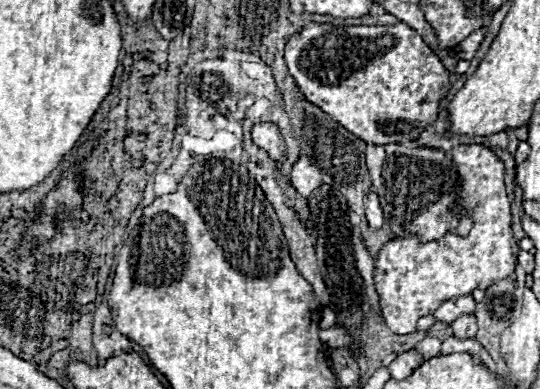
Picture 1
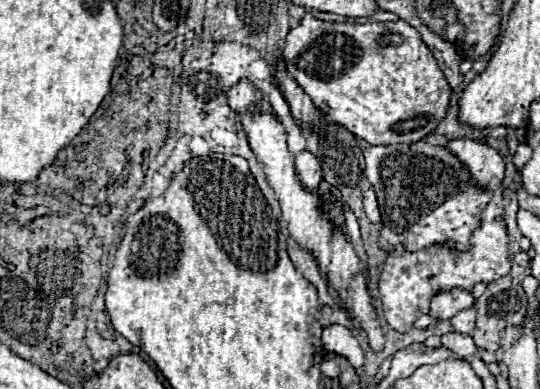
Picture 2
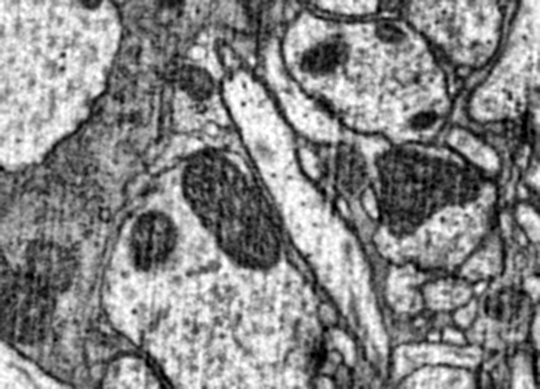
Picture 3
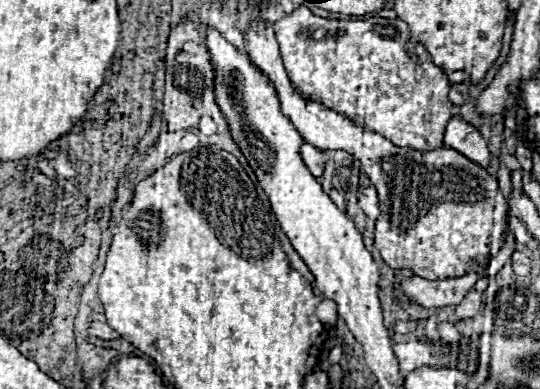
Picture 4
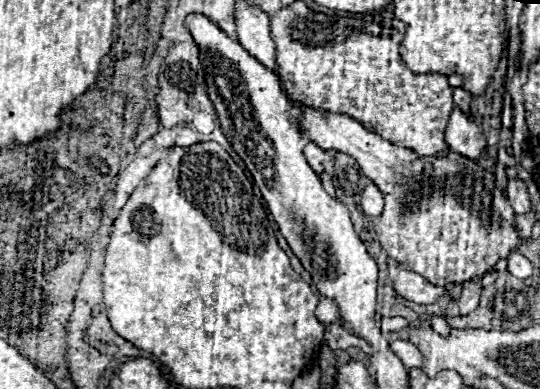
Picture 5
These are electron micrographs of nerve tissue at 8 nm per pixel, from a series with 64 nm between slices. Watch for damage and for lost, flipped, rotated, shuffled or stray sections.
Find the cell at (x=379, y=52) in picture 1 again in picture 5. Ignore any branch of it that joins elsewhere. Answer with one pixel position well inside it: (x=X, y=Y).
(x=347, y=66)

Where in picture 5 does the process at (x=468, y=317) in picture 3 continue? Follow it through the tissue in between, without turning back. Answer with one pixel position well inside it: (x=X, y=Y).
(x=468, y=302)

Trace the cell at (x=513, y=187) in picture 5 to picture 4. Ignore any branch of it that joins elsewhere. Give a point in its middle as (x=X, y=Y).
(x=521, y=207)

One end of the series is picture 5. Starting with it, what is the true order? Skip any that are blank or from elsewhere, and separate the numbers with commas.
5, 4, 3, 2, 1

